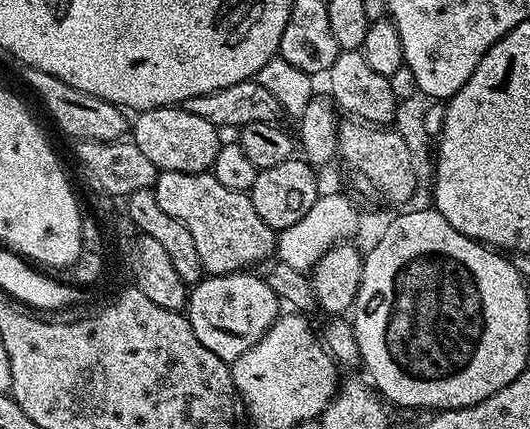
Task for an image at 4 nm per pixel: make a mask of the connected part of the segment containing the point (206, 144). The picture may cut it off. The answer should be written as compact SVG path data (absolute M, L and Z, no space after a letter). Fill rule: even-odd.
M175 106L140 111L131 122L131 140L137 145L139 152L143 152L143 156L147 156L151 164L155 164L158 172L206 173L223 145L223 138L217 134L220 134L218 127Z

